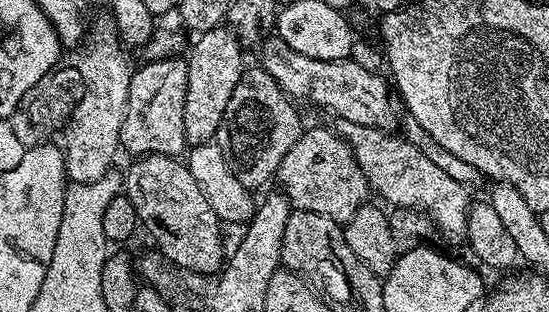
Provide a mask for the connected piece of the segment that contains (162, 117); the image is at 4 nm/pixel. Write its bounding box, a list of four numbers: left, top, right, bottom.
[121,56,188,157]

